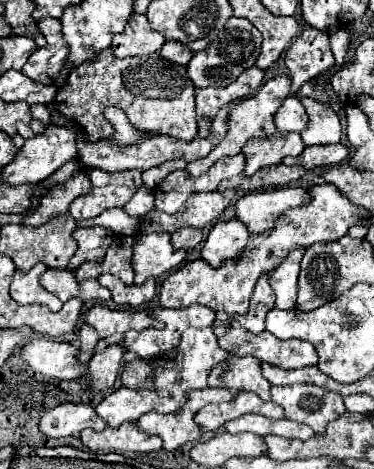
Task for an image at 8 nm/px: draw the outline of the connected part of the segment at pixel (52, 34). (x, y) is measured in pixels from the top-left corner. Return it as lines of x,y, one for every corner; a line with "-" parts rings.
52,17
40,19
38,29
46,37
46,47
36,49
28,57
28,63
24,65
22,73
30,77
34,83
52,85
54,79
58,77
58,71
62,71
62,65
68,59
68,43
62,37
58,19

